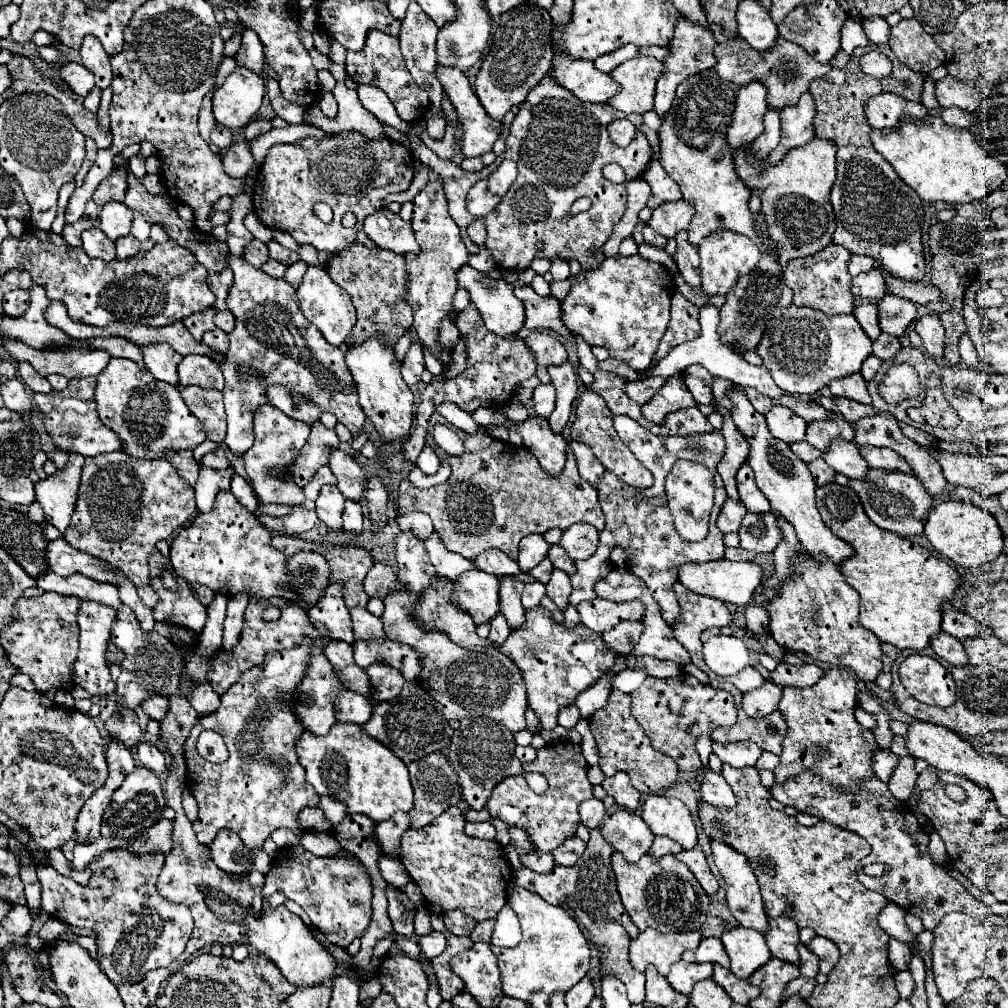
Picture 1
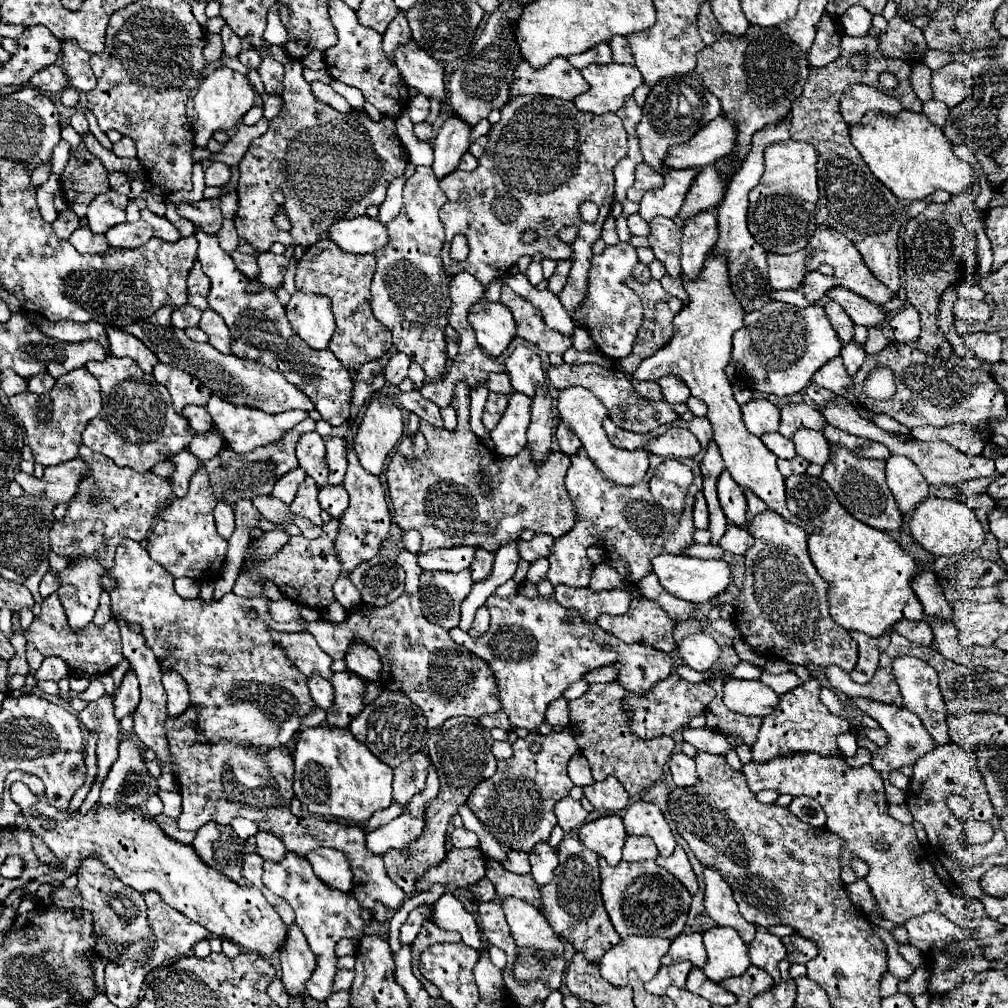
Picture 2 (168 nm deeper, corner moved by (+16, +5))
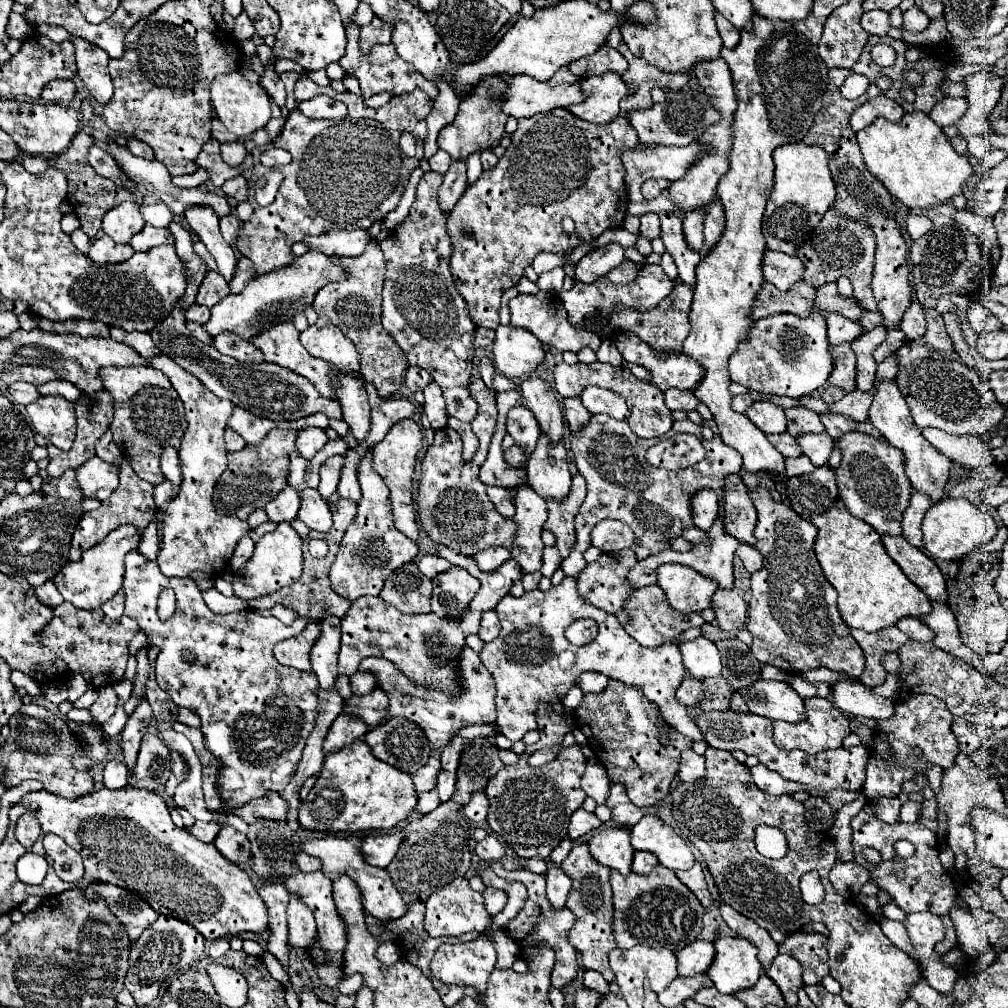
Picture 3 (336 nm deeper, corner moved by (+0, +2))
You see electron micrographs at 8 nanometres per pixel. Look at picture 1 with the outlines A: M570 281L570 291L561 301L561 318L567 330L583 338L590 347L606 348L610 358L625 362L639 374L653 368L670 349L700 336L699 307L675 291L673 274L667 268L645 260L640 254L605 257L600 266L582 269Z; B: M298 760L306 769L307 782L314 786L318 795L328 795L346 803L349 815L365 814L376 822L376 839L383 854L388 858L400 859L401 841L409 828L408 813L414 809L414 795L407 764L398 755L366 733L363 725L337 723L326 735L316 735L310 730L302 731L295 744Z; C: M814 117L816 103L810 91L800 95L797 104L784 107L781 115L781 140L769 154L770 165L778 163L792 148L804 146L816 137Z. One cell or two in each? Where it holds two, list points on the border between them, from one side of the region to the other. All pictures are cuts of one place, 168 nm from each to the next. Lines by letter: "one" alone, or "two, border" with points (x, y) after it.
A: two, border (674, 291), (671, 293), (670, 317), (667, 328), (655, 350), (653, 364)
B: two, border (407, 813), (396, 812), (389, 818), (377, 823)
C: one

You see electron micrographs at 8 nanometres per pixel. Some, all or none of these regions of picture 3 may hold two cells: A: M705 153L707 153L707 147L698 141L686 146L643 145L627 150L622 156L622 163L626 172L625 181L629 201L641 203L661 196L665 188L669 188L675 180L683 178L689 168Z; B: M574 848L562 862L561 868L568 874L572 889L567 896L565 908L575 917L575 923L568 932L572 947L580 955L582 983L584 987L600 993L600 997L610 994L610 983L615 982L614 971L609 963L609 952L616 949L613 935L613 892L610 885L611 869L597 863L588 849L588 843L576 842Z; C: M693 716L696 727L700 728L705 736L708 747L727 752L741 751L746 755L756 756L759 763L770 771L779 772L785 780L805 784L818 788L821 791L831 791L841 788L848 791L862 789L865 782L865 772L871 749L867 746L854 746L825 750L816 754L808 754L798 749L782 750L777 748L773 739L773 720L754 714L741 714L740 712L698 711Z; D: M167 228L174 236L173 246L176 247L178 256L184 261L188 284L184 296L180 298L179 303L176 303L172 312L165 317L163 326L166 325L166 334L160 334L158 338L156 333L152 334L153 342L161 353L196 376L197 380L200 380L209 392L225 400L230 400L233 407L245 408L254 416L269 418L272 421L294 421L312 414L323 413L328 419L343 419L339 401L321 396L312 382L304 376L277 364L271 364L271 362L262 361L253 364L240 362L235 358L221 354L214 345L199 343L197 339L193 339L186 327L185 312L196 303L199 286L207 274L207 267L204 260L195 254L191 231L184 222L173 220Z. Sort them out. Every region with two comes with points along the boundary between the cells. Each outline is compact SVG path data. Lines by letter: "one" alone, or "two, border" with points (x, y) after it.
A: two, border (671, 182), (663, 177), (647, 179), (640, 186), (640, 191), (645, 199)
B: two, border (582, 970), (585, 968), (595, 969), (609, 983)
C: one
D: one

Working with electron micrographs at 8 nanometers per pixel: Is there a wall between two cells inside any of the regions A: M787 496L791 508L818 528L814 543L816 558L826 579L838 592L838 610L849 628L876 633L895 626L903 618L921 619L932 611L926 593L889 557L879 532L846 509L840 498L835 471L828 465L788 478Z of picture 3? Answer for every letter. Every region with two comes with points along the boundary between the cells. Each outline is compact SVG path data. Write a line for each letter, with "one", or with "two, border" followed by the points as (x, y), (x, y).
A: one

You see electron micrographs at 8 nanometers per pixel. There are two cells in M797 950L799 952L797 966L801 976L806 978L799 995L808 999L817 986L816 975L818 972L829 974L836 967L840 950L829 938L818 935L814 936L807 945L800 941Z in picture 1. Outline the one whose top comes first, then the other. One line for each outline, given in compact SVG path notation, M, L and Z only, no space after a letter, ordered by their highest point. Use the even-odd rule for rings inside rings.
M818 935L814 936L807 945L819 959L819 972L825 975L829 974L836 967L836 963L839 962L840 950L838 946L829 938Z
M801 941L797 946L797 950L799 952L799 963L797 966L799 967L801 976L806 978L806 982L804 982L804 986L800 990L799 995L808 999L817 986L816 975L819 972L820 962L816 953L812 952L808 948L808 945L803 944Z

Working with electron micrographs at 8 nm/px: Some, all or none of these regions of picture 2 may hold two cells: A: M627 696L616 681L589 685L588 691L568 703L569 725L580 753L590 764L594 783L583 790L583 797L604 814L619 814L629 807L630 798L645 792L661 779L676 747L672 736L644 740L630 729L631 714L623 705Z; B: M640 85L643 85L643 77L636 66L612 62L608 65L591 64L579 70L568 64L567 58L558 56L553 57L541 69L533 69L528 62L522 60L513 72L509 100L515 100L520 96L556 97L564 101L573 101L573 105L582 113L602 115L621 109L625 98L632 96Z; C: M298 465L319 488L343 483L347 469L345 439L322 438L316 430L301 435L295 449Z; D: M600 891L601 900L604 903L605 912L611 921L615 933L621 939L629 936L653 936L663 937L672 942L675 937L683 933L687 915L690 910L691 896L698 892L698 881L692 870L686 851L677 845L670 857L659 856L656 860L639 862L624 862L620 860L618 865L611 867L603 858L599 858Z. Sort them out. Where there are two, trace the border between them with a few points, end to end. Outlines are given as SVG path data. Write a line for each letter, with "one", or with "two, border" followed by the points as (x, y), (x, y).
A: two, border (595, 782), (612, 775), (630, 796)
B: two, border (580, 70), (579, 72), (587, 83), (588, 88), (572, 100)
C: two, border (325, 438), (324, 460), (327, 467), (327, 484)
D: two, border (655, 860), (659, 866), (665, 868), (691, 895)

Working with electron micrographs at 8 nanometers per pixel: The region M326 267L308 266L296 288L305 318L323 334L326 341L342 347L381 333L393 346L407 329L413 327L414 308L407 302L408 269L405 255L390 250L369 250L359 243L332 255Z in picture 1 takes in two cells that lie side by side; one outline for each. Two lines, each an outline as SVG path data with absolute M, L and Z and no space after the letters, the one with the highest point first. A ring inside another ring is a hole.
M352 243L348 249L332 255L329 261L325 270L334 283L352 297L357 312L356 325L345 338L345 344L381 333L386 343L395 346L399 337L413 327L414 308L407 302L409 274L405 255L386 249L369 250L359 243Z
M308 266L302 282L296 288L297 302L299 302L305 318L323 334L326 341L334 346L342 347L345 338L349 336L357 322L357 312L352 297L334 283L328 270L323 266Z

